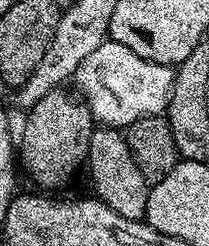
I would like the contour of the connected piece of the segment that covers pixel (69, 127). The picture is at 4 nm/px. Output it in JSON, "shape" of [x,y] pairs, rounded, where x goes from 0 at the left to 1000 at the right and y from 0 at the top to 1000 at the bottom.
{"shape":[[[301,354],[258,362],[201,415],[129,443],[115,488],[115,650],[134,683],[211,748],[287,748],[364,679],[421,642],[421,577],[440,565],[450,492],[440,451],[397,402],[306,374]]]}

